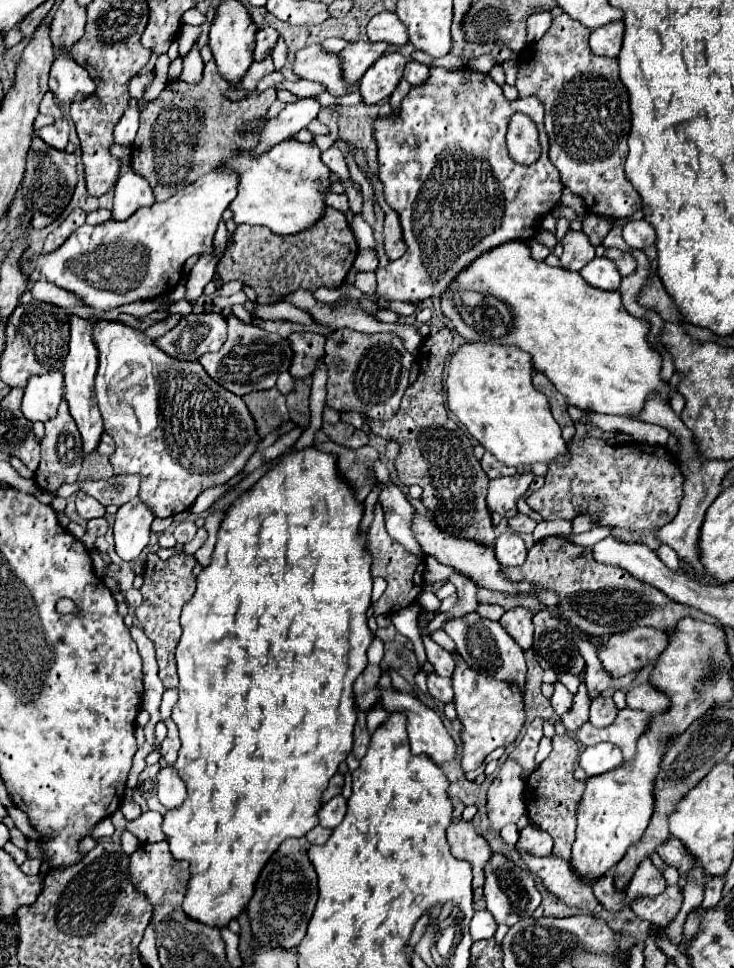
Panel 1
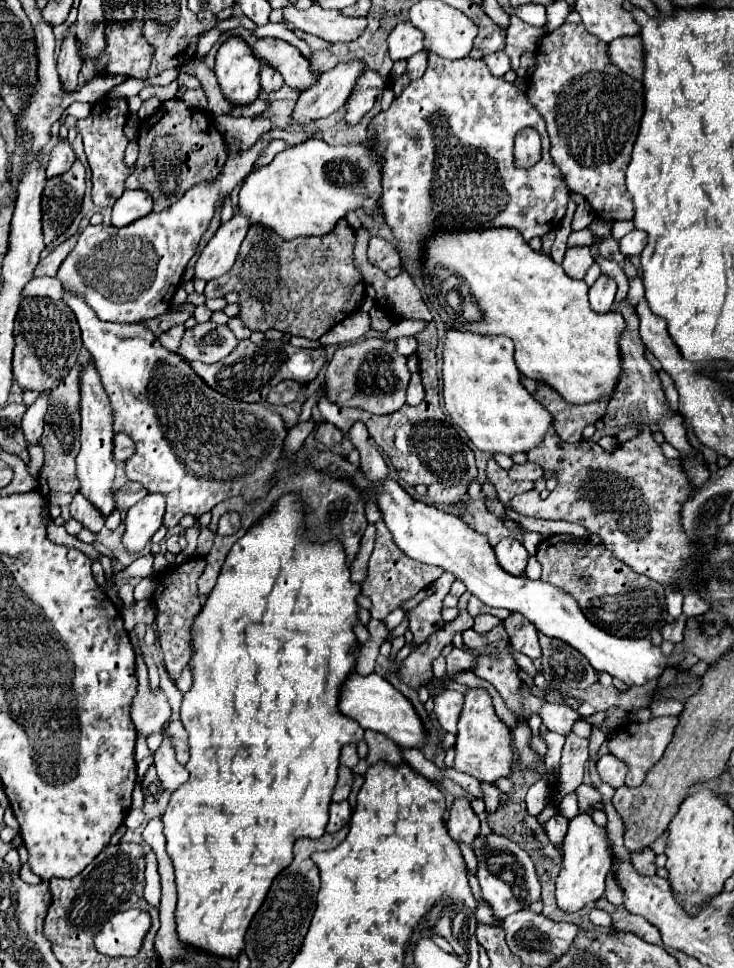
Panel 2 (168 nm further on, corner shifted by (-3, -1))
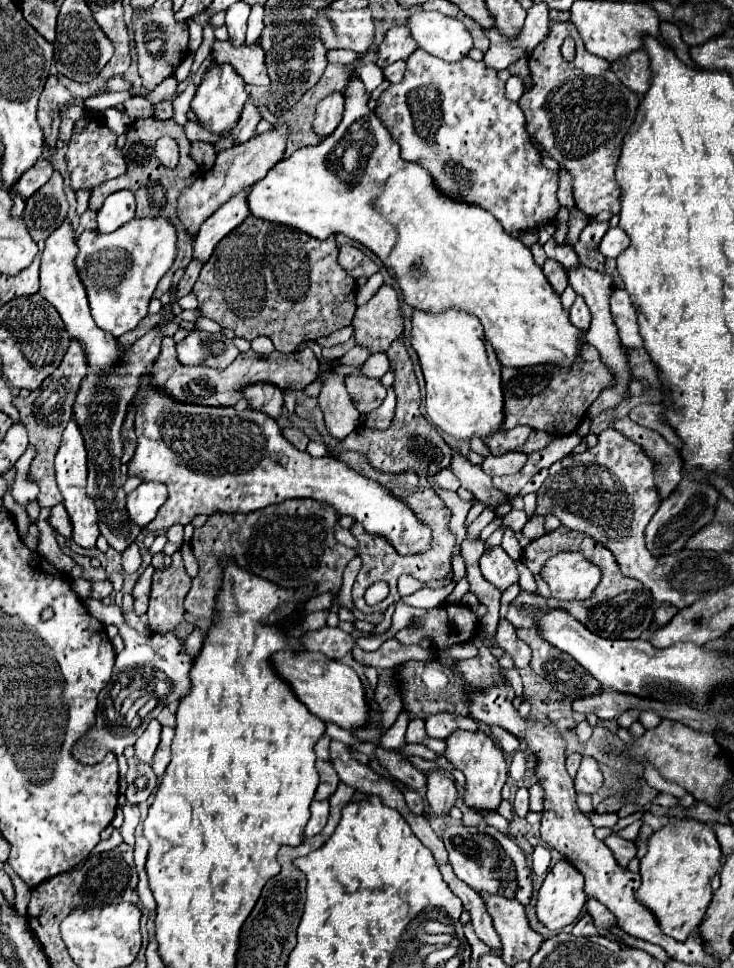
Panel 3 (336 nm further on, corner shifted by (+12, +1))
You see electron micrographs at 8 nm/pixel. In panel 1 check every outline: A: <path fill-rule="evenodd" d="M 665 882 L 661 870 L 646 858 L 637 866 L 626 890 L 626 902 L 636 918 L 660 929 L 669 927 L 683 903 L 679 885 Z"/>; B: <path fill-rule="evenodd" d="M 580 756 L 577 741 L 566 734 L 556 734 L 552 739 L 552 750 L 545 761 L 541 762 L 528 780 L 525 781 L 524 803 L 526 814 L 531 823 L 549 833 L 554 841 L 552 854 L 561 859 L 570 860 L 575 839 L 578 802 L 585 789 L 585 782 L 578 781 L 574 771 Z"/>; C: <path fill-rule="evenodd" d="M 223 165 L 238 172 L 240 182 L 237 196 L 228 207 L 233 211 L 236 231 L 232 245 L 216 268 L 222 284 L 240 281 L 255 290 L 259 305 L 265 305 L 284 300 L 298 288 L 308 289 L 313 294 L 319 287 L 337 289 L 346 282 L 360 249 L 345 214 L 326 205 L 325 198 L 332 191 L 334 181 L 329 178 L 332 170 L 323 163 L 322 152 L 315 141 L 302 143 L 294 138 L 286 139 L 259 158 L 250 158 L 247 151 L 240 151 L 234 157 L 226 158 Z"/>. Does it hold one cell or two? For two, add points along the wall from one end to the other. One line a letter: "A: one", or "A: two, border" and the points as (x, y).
A: two, border (666, 885), (661, 892), (654, 896), (638, 895), (628, 902)
B: one
C: two, border (328, 206), (322, 216), (311, 226), (293, 234), (277, 234), (261, 225), (237, 224)

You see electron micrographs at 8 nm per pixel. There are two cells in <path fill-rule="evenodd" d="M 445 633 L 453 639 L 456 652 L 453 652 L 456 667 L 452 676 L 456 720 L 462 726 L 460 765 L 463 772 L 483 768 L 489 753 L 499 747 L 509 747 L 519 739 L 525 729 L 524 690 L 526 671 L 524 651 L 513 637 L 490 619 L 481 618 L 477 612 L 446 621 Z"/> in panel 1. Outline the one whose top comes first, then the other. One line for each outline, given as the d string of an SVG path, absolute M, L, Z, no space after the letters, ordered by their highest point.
M472 612L464 617L446 621L444 631L453 639L457 654L467 662L468 666L492 679L513 682L514 685L520 686L521 692L524 692L528 670L524 651L499 622L481 618L477 612Z
M453 652L453 657L456 667L452 676L454 691L452 702L457 712L456 720L459 720L462 726L459 732L460 765L466 773L483 768L489 753L499 747L509 747L515 739L521 737L526 721L524 694L520 686L514 685L513 682L492 679L472 666L468 666L457 652Z

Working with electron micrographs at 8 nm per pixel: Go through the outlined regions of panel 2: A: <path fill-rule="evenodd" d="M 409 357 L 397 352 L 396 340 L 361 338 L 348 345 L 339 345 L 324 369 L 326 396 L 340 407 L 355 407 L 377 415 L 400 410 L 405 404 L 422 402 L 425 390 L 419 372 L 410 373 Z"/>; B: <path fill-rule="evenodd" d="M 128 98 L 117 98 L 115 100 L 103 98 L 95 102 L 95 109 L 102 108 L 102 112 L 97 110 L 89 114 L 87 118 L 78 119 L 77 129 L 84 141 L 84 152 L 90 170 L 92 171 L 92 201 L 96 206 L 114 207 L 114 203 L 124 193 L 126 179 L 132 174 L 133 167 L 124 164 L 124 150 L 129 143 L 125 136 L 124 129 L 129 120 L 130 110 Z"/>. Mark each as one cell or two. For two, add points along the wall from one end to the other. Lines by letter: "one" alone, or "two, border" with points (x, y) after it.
A: two, border (411, 373), (405, 395), (407, 403)
B: one

